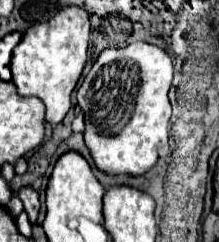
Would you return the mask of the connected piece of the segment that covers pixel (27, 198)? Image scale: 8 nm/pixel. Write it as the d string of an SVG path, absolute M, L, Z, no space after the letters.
M21 188L17 196L19 196L19 200L21 200L23 206L25 206L25 212L27 212L27 216L29 216L29 222L35 224L37 214L39 214L39 194L37 194L33 188Z

